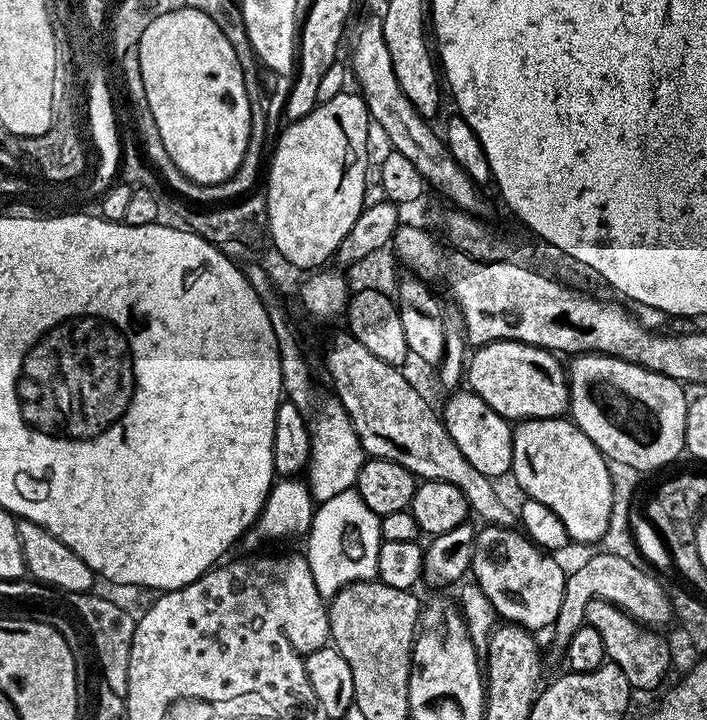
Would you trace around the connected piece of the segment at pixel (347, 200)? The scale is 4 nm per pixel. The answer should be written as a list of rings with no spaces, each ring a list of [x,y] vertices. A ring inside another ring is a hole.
[[[345,90],[334,98],[317,103],[310,114],[293,120],[276,144],[272,165],[267,165],[268,212],[266,232],[271,247],[282,252],[286,262],[301,270],[316,270],[333,259],[339,244],[350,233],[355,220],[366,207],[364,191],[368,188],[370,167],[366,156],[366,132],[370,117],[364,97],[356,90]]]

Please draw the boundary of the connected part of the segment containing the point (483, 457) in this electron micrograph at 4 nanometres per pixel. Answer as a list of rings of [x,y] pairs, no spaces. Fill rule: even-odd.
[[[456,390],[442,407],[442,419],[450,438],[454,440],[454,446],[462,450],[462,458],[474,466],[484,476],[497,478],[496,476],[509,475],[512,466],[512,429],[513,425],[499,416],[482,398],[475,396],[470,390]]]

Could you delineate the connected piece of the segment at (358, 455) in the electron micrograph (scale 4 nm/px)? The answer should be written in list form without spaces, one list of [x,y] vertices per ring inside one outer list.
[[[329,398],[318,405],[313,414],[311,412],[309,432],[312,448],[306,469],[306,483],[313,501],[321,504],[355,487],[358,471],[365,462],[366,453],[349,420],[349,415],[335,398]]]

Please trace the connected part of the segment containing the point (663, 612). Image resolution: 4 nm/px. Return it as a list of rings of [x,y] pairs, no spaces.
[[[600,552],[590,557],[585,564],[578,565],[573,572],[571,569],[564,582],[562,610],[558,610],[554,625],[557,645],[567,644],[574,630],[578,630],[578,626],[584,623],[584,607],[591,600],[609,600],[612,604],[618,604],[627,616],[634,617],[639,624],[652,630],[660,630],[663,624],[673,623],[672,603],[668,601],[665,585],[660,585],[655,580],[657,577],[647,567],[644,568],[639,568],[634,561],[616,552]]]

